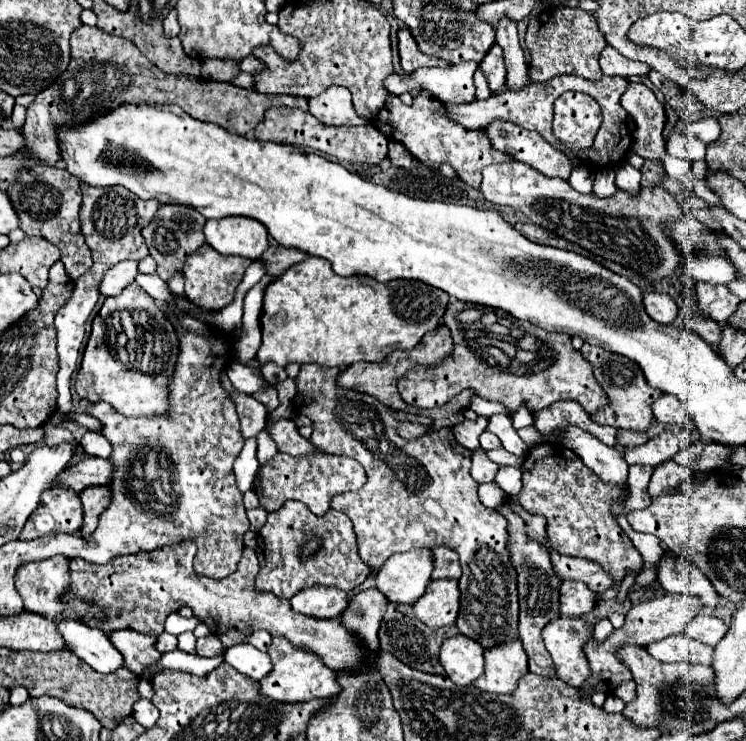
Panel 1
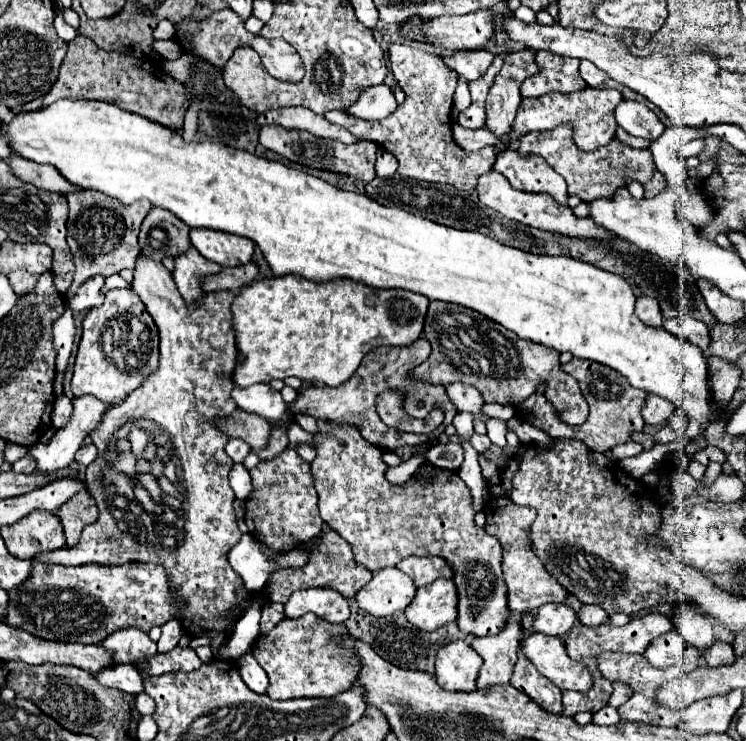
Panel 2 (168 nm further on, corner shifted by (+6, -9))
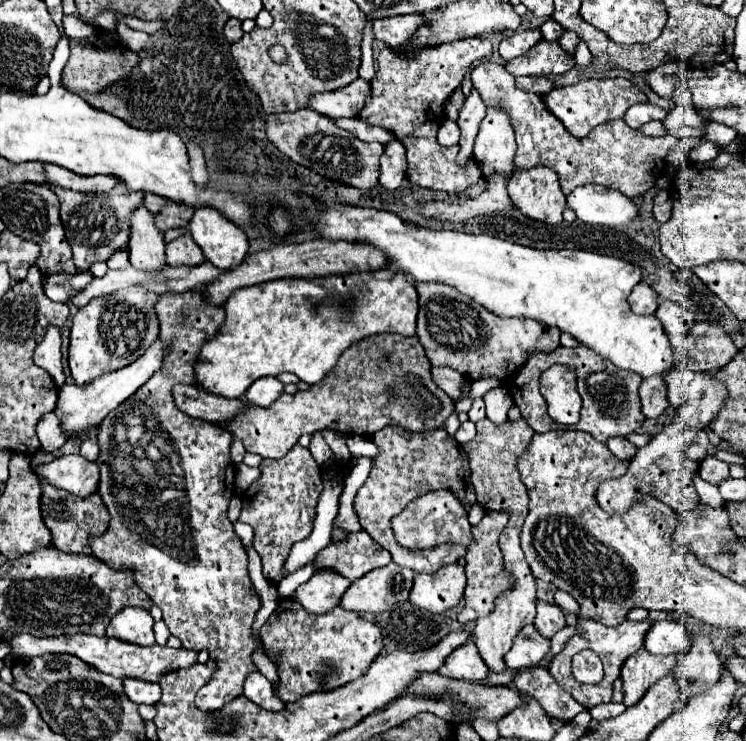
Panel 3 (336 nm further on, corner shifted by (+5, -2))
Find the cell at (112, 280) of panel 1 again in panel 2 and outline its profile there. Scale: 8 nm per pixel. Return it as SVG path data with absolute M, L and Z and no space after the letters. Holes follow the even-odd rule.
M92 276L88 282L84 282L72 298L66 298L66 306L74 312L90 310L94 306L100 306L104 302L104 276Z

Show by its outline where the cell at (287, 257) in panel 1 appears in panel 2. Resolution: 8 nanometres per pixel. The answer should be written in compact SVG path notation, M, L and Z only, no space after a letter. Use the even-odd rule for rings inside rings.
M248 262L238 268L222 268L222 272L212 274L208 278L200 278L200 286L204 292L216 292L216 290L240 290L246 284L254 280L258 274L258 266Z

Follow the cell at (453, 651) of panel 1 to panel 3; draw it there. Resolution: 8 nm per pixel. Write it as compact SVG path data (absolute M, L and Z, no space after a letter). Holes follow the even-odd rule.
M473 641L457 647L441 665L439 673L443 677L451 677L451 679L465 679L465 681L483 681L489 673L489 669L485 667L479 649L475 647Z

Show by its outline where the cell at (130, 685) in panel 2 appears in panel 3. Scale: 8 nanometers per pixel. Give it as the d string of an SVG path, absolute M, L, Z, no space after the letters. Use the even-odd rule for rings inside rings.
M123 677L123 687L125 687L127 697L133 699L135 703L153 705L153 703L157 703L157 699L161 697L161 687L159 687L159 683L149 683L149 681L133 679L133 677Z

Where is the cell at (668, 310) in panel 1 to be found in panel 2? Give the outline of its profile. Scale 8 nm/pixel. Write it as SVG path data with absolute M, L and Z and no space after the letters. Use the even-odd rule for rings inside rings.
M640 296L636 300L636 316L648 324L648 326L654 326L654 328L660 328L662 326L662 314L660 314L660 306L654 298L648 298L648 296Z

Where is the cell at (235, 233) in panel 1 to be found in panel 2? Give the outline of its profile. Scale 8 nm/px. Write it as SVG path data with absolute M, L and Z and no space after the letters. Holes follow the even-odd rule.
M208 228L190 230L192 246L208 260L220 266L242 266L250 262L254 254L254 242L228 232L216 232Z

